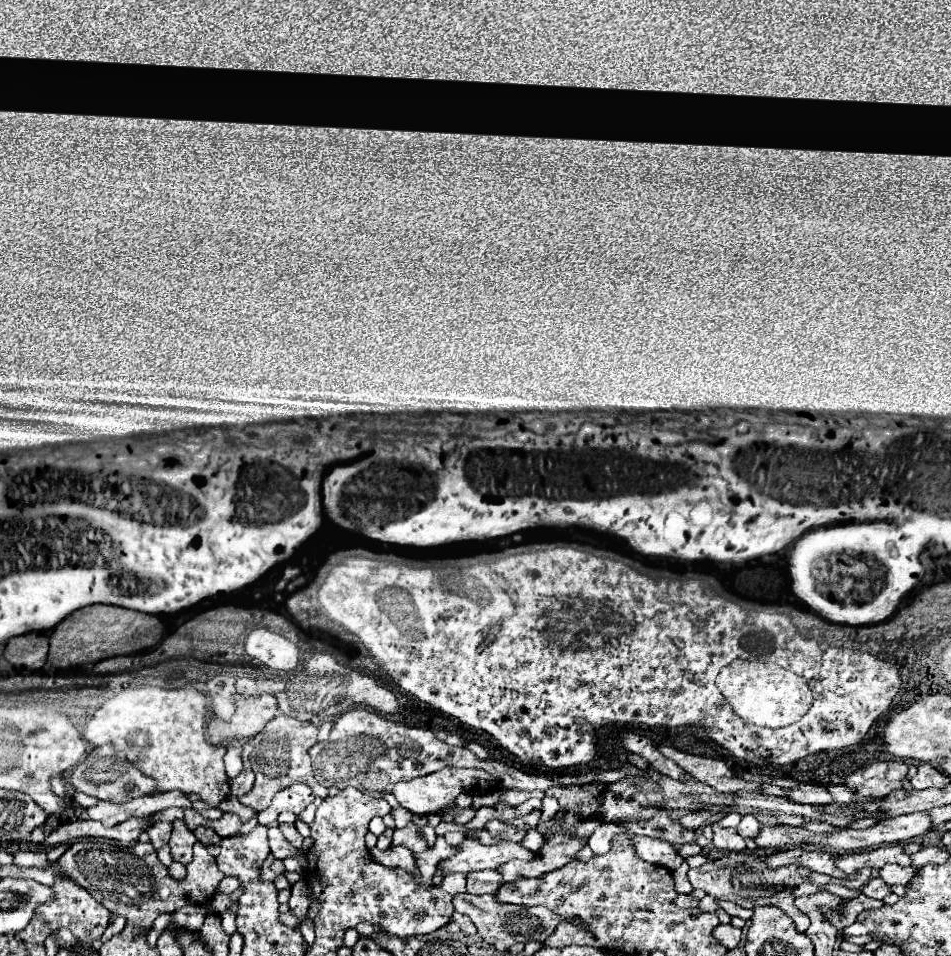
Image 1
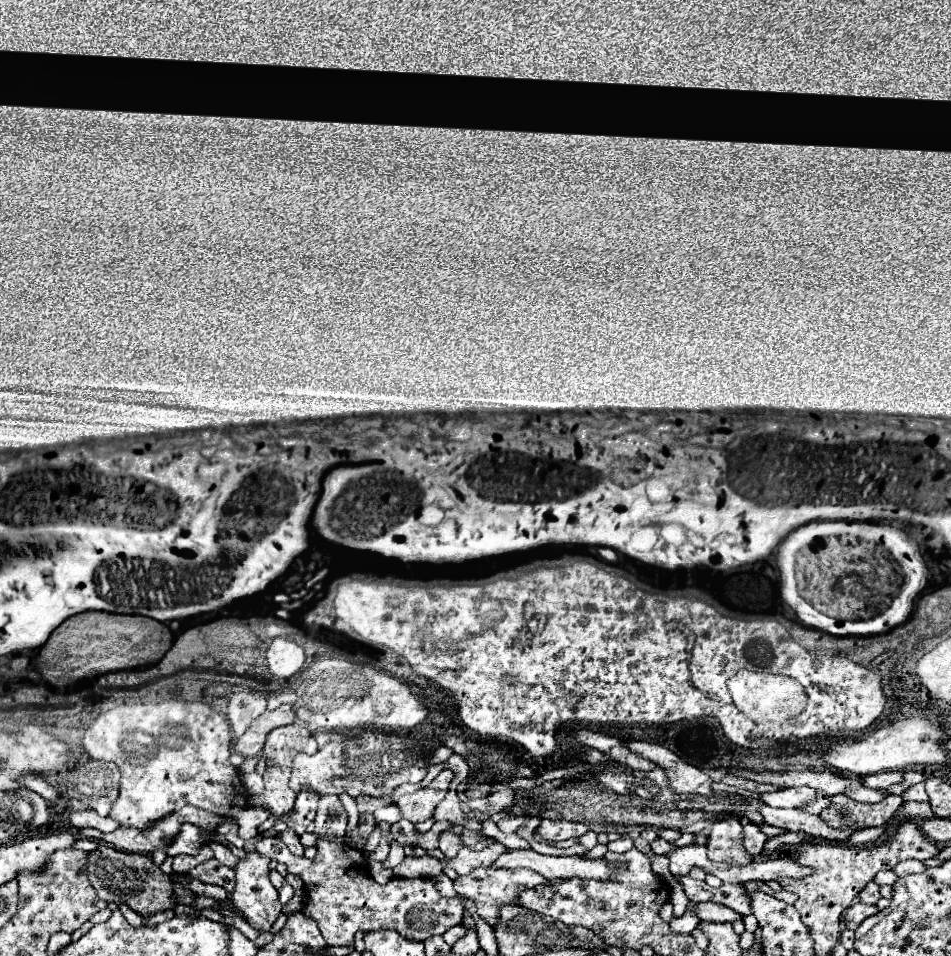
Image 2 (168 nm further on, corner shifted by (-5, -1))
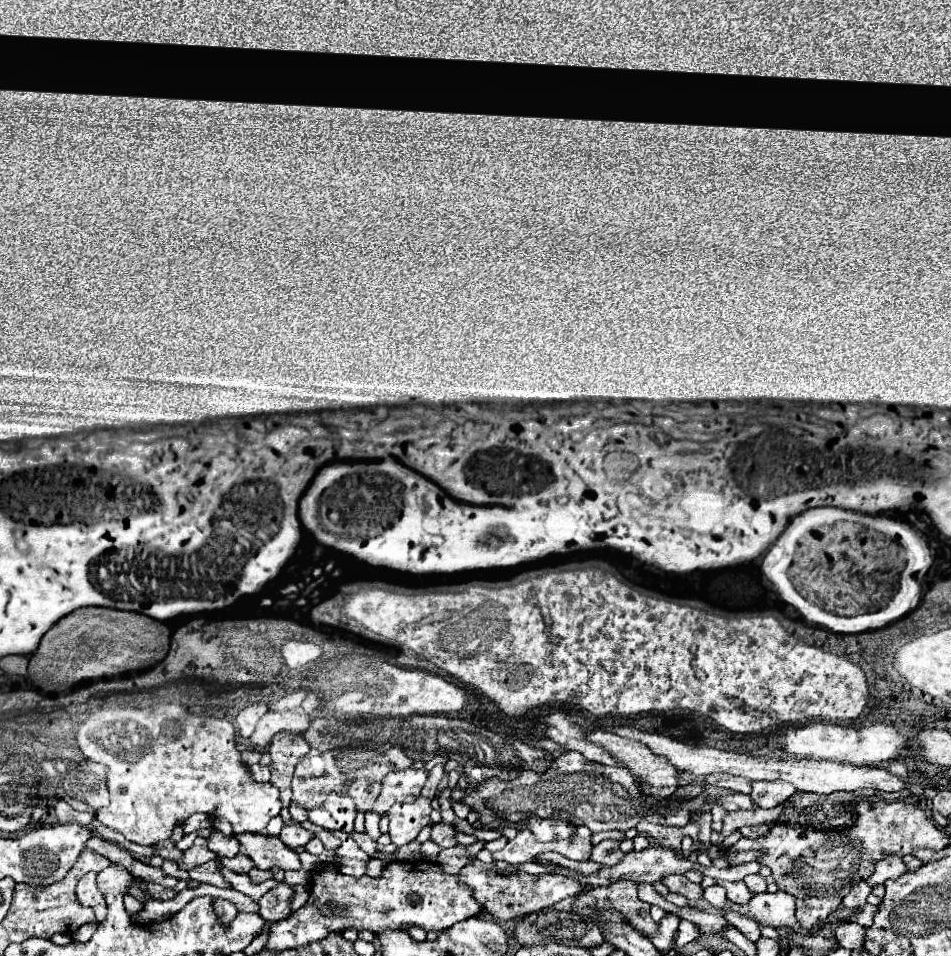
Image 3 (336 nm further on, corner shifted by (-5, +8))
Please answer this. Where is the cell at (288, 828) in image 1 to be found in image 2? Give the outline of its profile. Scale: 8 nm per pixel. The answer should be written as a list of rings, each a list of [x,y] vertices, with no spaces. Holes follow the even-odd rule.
[[[286,828],[286,830],[280,832],[278,836],[280,836],[280,840],[288,846],[288,850],[290,850],[292,854],[296,854],[296,856],[302,856],[302,854],[304,854],[304,846],[300,844],[300,836],[298,836],[292,828]]]

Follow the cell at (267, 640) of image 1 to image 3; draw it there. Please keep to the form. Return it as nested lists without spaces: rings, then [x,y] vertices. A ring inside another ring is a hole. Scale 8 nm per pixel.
[[[290,641],[284,645],[282,655],[290,669],[298,669],[310,661],[316,661],[322,655],[322,649],[308,641]]]

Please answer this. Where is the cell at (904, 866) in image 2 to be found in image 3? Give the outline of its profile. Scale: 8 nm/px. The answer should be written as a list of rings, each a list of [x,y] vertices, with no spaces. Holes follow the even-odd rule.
[[[890,855],[886,859],[882,859],[878,865],[876,865],[876,871],[870,879],[866,879],[866,883],[874,889],[876,885],[884,885],[886,879],[898,879],[902,875],[902,871],[906,871],[904,863],[902,863],[902,857],[898,855]]]

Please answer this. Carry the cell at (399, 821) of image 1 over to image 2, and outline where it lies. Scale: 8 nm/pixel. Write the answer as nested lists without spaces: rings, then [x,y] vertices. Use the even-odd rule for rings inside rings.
[[[390,804],[390,806],[378,808],[378,810],[374,812],[374,818],[376,818],[376,822],[388,822],[388,824],[394,824],[394,822],[398,822],[398,820],[402,818],[402,814],[400,814],[400,808],[398,808],[396,804]]]

